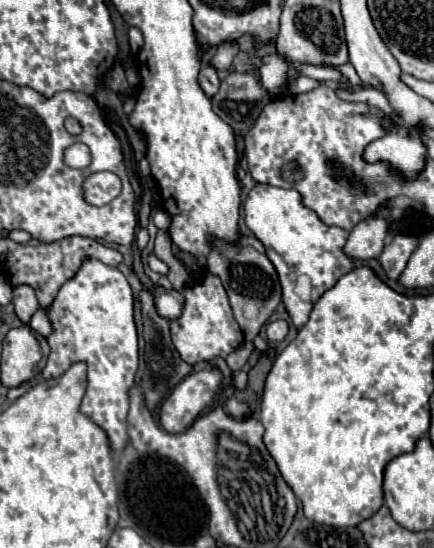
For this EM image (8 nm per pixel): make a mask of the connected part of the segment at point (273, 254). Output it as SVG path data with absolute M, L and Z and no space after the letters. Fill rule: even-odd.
M257 184L249 192L245 200L245 224L257 236L257 240L263 242L267 258L273 262L279 274L279 282L283 288L283 304L291 316L293 326L299 330L301 326L305 326L313 302L325 290L333 288L337 278L353 270L355 262L343 250L349 232L339 226L329 226L321 222L321 218L301 202L301 194L297 190L275 188L269 184ZM301 274L311 278L311 302L303 302L297 294L293 294L295 280Z

